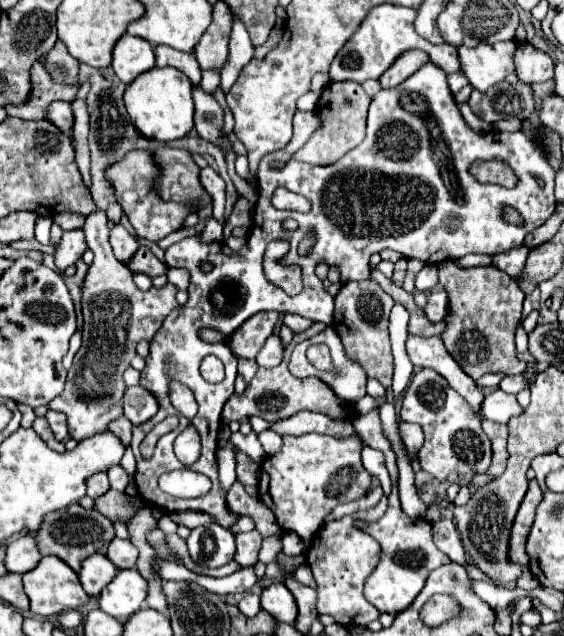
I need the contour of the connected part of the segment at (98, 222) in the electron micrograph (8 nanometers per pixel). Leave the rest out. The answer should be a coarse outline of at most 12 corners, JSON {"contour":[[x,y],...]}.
{"contour":[[107,217],[81,229],[83,345],[49,409],[75,441],[123,415],[123,373],[179,307],[135,287]]}

